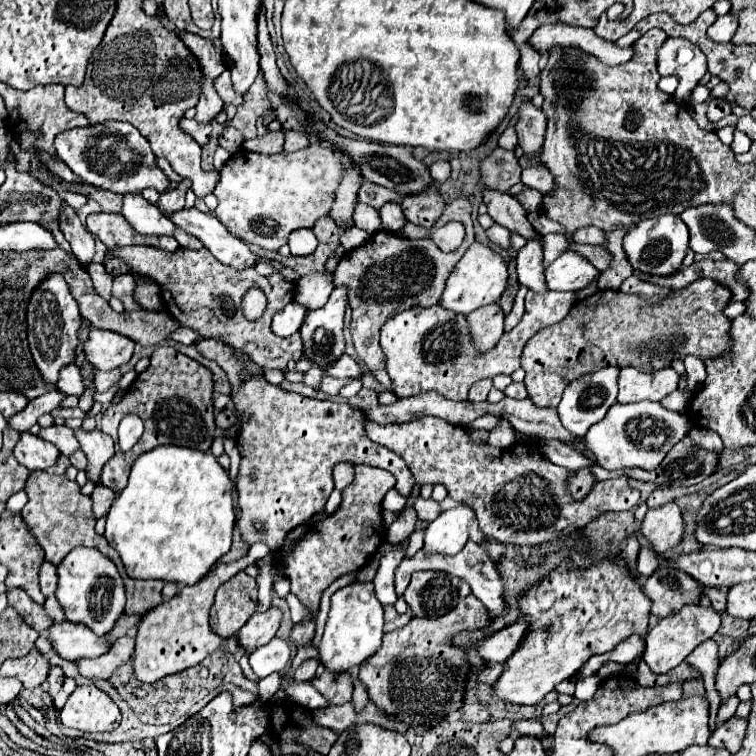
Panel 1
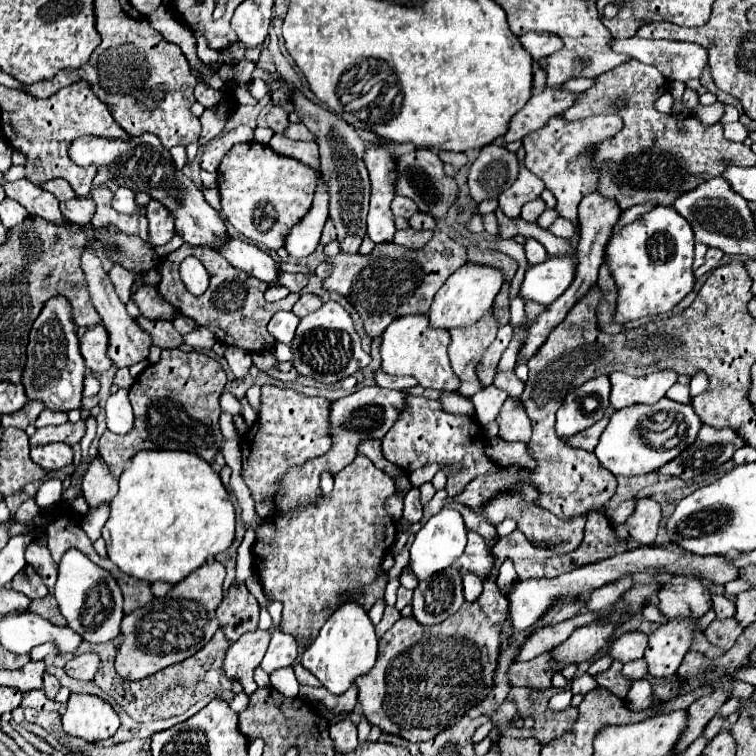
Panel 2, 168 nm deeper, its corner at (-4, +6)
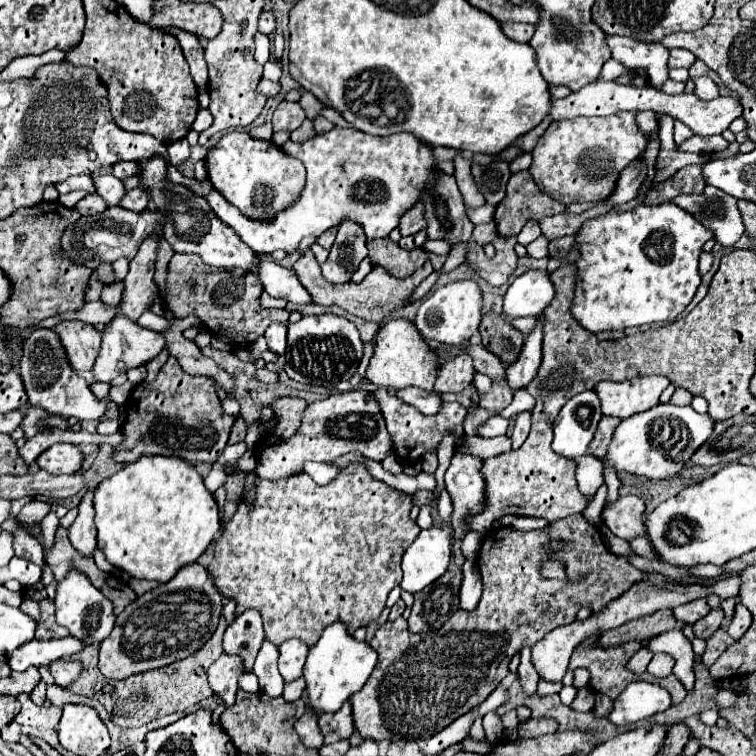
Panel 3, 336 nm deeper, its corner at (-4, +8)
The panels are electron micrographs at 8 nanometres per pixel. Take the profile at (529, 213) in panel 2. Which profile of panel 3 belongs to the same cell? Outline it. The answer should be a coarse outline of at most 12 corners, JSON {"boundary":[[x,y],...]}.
{"boundary":[[527,221],[517,235],[521,245],[529,245],[541,235],[537,221]]}

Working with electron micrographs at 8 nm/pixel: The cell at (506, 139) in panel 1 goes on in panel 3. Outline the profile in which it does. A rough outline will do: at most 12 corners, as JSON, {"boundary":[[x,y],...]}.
{"boundary":[[597,79],[551,103],[551,117],[653,111],[695,135],[743,115],[733,97],[701,101]]}

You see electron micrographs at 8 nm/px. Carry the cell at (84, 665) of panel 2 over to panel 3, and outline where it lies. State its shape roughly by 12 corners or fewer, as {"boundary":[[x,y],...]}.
{"boundary":[[51,661],[57,685],[69,685],[79,675],[79,661]]}

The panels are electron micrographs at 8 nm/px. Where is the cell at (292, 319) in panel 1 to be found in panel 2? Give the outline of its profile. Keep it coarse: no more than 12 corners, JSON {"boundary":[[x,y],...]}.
{"boundary":[[277,311],[269,333],[279,343],[295,337],[299,317],[293,311]]}

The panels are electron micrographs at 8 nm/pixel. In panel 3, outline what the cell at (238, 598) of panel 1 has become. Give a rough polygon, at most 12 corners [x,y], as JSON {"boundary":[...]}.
{"boundary":[[251,609],[227,627],[223,649],[239,655],[243,671],[263,643],[263,623]]}

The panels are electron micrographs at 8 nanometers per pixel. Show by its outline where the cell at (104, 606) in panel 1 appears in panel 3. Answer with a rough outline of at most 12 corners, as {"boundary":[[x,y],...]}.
{"boundary":[[75,569],[57,585],[57,623],[85,645],[113,629],[113,605]]}

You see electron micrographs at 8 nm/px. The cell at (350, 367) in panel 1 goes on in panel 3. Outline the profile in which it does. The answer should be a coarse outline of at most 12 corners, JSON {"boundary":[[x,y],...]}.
{"boundary":[[403,389],[397,397],[425,415],[441,409],[441,395]]}

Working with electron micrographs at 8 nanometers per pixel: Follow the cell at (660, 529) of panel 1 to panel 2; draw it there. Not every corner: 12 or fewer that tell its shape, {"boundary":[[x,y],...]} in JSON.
{"boundary":[[639,499],[629,535],[651,545],[661,523],[655,499]]}

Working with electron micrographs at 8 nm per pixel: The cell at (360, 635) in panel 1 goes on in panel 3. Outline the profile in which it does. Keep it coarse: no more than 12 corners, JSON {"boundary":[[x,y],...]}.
{"boundary":[[329,625],[303,669],[309,705],[335,713],[377,653]]}

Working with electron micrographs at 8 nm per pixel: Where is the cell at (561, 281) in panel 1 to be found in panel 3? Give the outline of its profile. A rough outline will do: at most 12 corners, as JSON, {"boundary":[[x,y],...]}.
{"boundary":[[527,271],[503,297],[503,317],[537,317],[555,295],[547,271]]}

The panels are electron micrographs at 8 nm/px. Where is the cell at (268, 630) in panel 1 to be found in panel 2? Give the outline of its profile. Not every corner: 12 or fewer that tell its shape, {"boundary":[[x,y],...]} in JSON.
{"boundary":[[255,629],[231,643],[223,669],[239,679],[243,691],[257,689],[259,667],[269,631]]}

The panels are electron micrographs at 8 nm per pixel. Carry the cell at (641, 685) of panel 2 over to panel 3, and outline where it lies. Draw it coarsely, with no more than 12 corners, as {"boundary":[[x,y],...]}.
{"boundary":[[633,681],[613,701],[609,721],[631,725],[669,707],[667,689]]}

